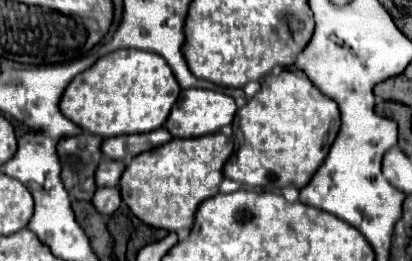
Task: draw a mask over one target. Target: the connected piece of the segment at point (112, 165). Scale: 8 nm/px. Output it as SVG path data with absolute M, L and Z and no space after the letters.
M102 158L96 170L96 186L118 186L118 180L124 172L124 162Z

